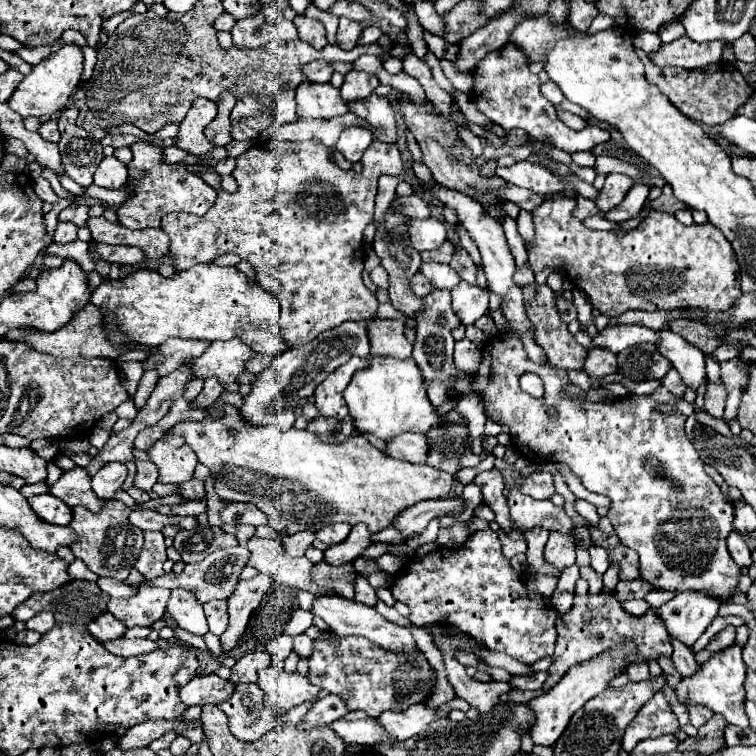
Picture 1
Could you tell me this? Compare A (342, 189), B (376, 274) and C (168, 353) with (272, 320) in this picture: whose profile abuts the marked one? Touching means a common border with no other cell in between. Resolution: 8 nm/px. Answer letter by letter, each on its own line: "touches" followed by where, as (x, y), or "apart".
A: touches (280, 311)
B: apart
C: touches (183, 338)

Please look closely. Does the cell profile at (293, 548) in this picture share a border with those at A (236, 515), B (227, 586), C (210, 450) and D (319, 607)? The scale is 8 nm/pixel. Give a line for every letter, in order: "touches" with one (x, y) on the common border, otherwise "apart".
A: apart
B: apart
C: touches (300, 530)
D: apart

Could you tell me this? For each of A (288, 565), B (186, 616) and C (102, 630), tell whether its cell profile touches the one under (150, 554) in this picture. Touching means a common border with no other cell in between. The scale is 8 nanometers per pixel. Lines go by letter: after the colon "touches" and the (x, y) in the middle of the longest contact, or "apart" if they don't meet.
A: apart
B: apart
C: apart

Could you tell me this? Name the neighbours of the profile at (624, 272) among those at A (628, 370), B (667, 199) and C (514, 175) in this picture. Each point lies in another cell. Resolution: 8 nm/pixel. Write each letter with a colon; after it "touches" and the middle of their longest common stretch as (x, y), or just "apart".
A: apart
B: touches (663, 211)
C: touches (554, 193)

